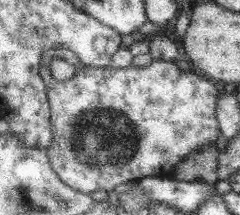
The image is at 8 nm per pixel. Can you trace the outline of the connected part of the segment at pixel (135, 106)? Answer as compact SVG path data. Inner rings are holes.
M62 48L48 49L43 57L40 65L40 72L44 78L44 82L48 86L48 98L51 101L51 118L53 124L53 141L49 145L48 156L52 162L53 169L60 175L60 178L70 185L74 190L80 190L81 193L95 193L102 189L109 191L121 183L129 183L134 180L140 180L144 177L171 177L177 167L187 155L193 152L199 152L205 145L213 145L219 141L222 131L220 129L220 121L217 119L217 104L220 99L217 87L207 81L207 77L198 71L185 72L179 69L173 61L155 60L148 66L129 66L128 68L97 68L88 67L82 63L73 50Z

